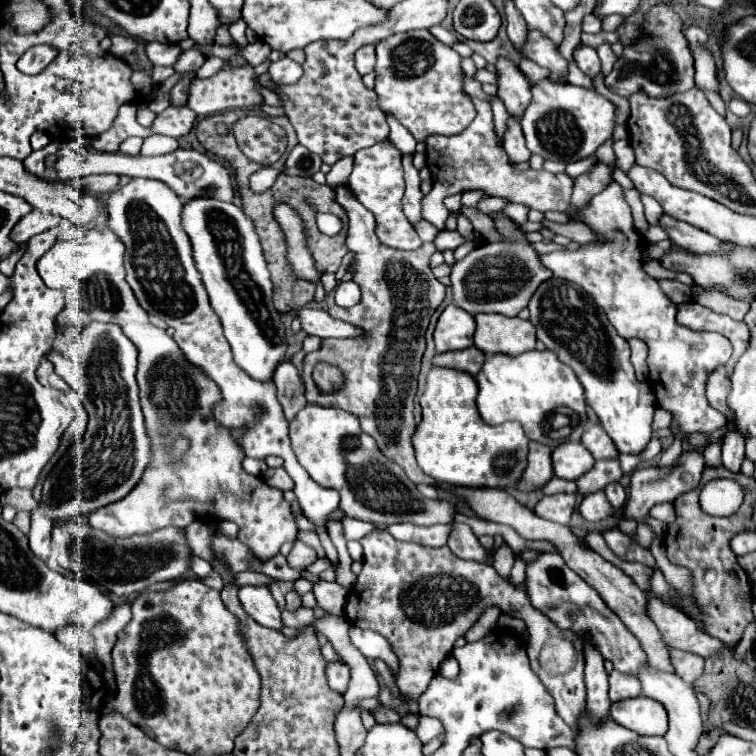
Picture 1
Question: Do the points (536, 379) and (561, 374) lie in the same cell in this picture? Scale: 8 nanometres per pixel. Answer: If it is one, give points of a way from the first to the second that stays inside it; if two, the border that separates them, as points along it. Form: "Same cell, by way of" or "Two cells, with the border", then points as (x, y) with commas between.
Same cell, by way of (548, 373)

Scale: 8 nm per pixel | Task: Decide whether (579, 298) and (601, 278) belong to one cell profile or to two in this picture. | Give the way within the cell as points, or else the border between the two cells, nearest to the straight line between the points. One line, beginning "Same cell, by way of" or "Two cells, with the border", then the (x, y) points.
Two cells, with the border (554, 276), (566, 279), (571, 283), (576, 283), (579, 287), (585, 289), (597, 302), (597, 305), (605, 311), (607, 319), (611, 323)

